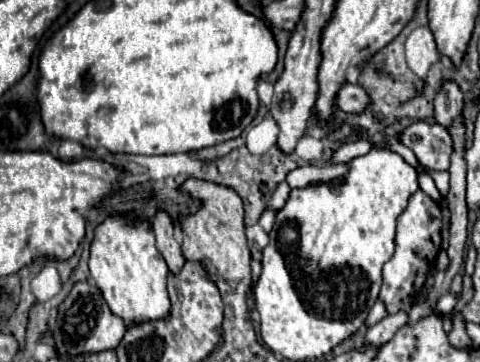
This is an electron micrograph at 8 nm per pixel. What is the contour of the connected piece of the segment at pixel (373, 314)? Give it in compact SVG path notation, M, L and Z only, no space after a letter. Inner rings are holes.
M377 301L377 303L373 305L373 309L369 311L369 315L367 315L367 319L365 319L365 325L367 325L367 327L371 327L371 325L375 325L377 321L381 321L385 315L387 315L385 305L383 305L381 301Z

